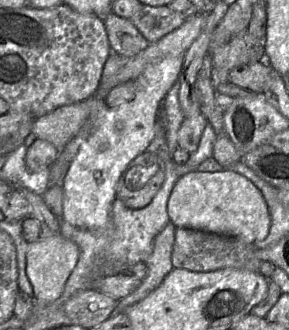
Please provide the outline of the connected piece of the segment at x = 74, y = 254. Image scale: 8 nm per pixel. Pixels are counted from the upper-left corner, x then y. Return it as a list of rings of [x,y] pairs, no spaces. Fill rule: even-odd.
[[[61,234],[39,238],[29,243],[26,253],[26,275],[33,287],[34,308],[46,307],[61,296],[65,283],[80,257],[79,246]]]

